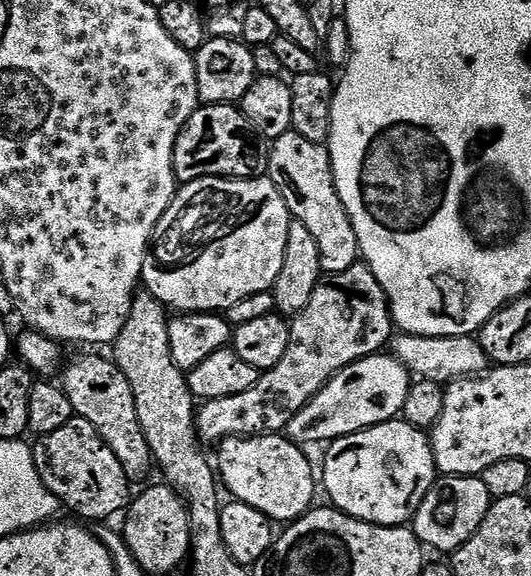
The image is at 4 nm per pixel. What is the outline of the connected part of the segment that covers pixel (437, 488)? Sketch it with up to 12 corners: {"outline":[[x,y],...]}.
{"outline":[[478,475],[436,478],[415,511],[424,548],[454,553],[492,502]]}

